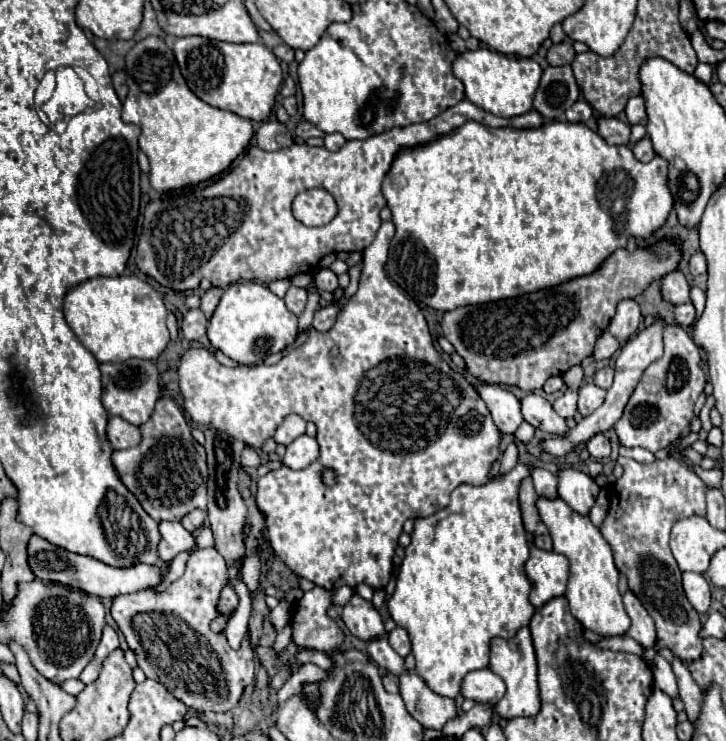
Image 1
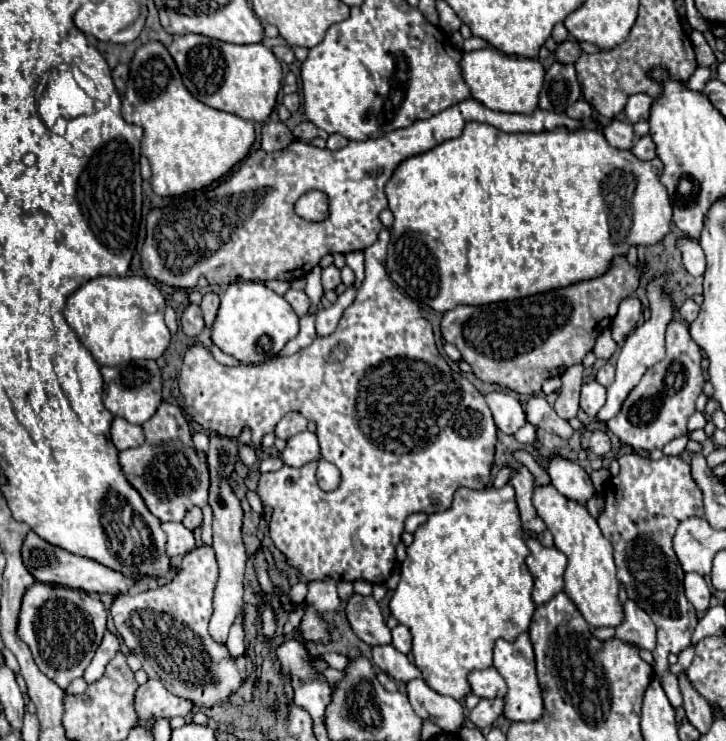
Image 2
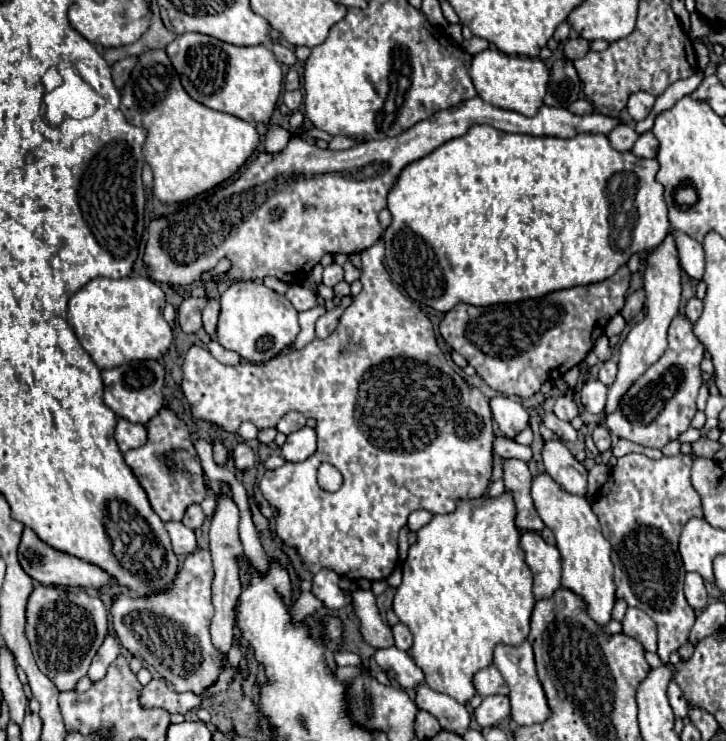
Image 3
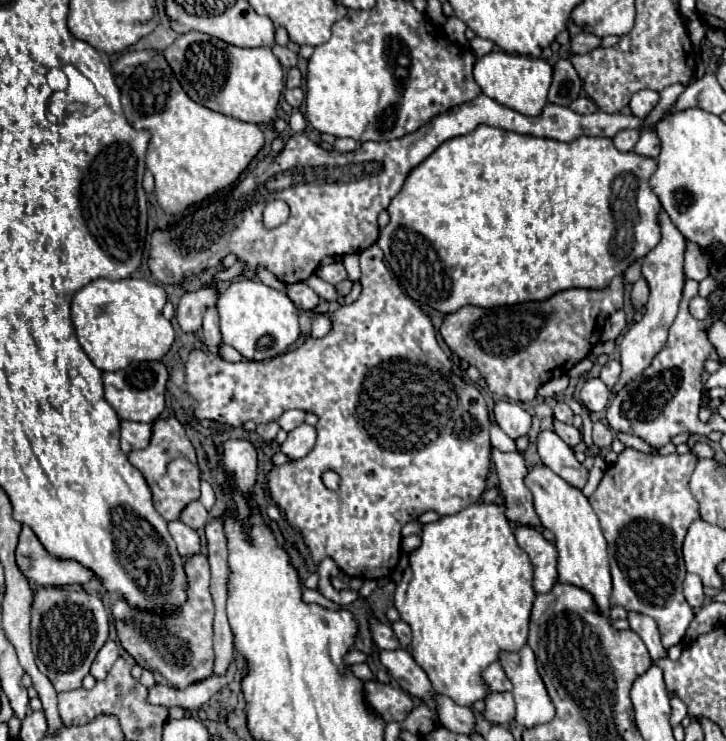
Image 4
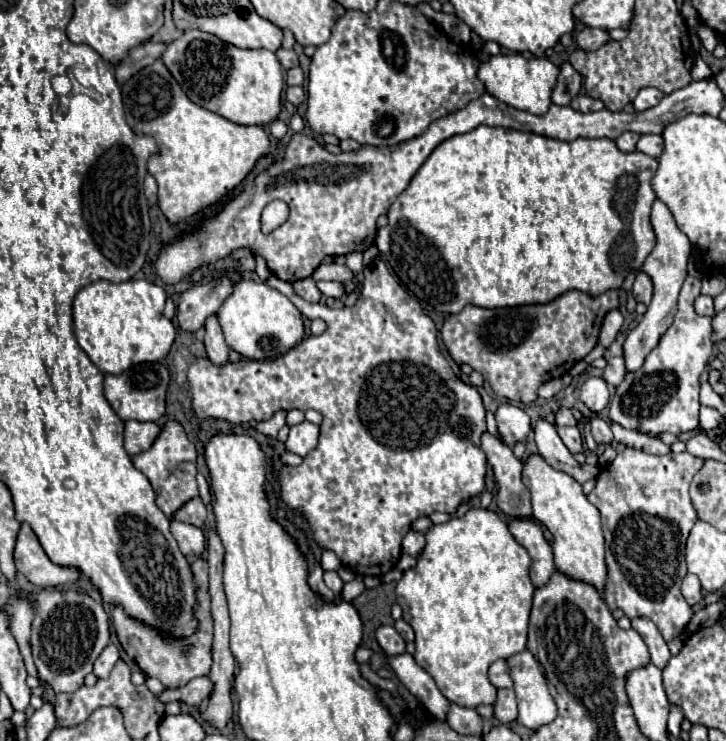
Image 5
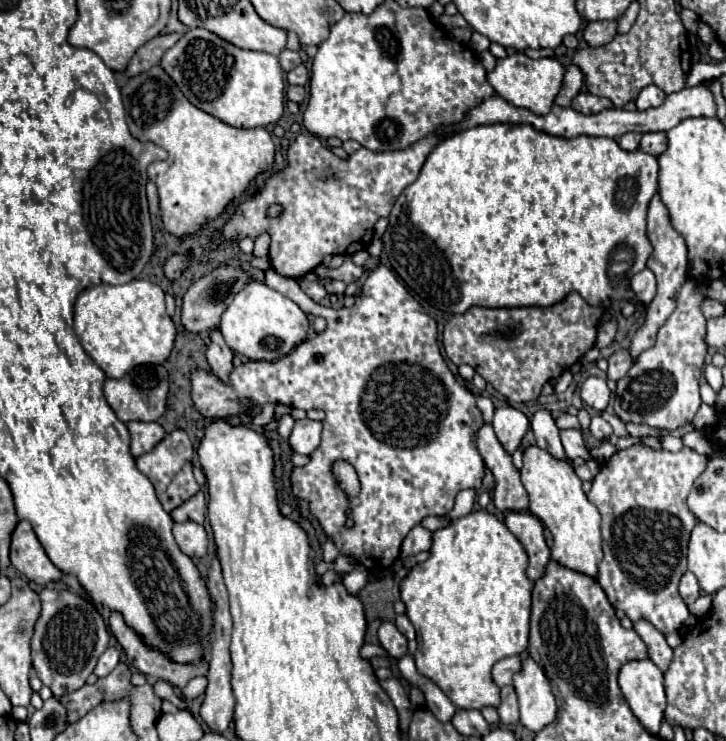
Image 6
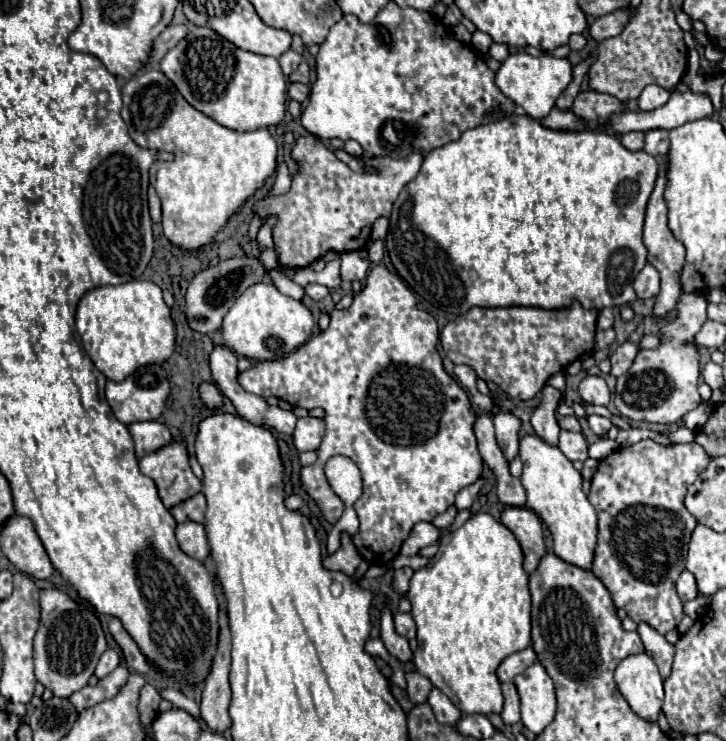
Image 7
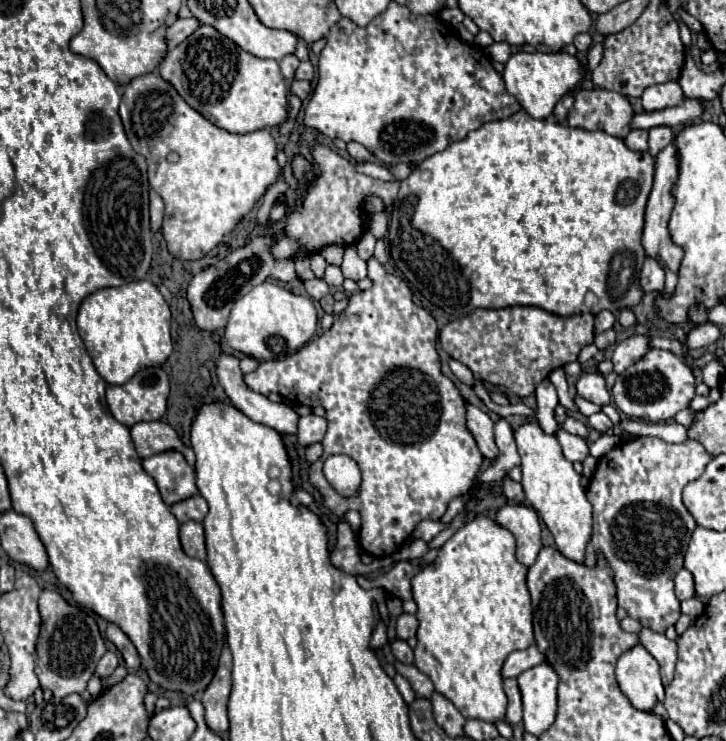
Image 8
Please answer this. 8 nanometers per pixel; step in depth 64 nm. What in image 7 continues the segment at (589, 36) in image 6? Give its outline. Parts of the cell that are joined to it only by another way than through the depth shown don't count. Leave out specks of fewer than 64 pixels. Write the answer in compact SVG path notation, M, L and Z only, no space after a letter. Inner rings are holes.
M626 8L622 10L616 10L608 16L602 16L602 18L596 18L594 24L588 28L588 36L592 36L592 40L596 42L602 42L606 38L614 38L622 32L622 28L630 22L630 14Z

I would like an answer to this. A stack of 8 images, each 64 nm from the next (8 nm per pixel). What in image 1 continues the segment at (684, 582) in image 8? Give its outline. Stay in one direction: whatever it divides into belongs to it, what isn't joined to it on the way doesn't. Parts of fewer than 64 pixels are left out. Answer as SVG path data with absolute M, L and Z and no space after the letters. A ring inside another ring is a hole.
M684 572L682 574L682 586L686 592L686 598L696 608L696 612L708 612L710 608L710 586L704 578L704 574L696 572Z

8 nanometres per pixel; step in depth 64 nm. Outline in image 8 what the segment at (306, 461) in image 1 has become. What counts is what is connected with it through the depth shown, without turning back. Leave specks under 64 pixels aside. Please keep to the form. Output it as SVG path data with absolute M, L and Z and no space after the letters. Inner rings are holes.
M310 414L310 416L304 416L298 420L298 444L300 446L310 446L310 444L316 444L316 442L322 442L326 434L326 418L322 416L316 416L316 414Z

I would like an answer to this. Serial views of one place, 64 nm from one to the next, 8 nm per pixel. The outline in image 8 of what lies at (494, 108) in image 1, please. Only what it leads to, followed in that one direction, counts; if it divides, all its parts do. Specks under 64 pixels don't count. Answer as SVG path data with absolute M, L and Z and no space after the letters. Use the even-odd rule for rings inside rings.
M516 52L504 64L504 72L502 72L506 92L512 94L520 102L524 112L528 112L532 118L538 118L538 120L550 118L554 104L564 94L568 94L578 82L582 82L582 78L584 74L582 74L580 62L574 56L562 54L562 52L556 52L556 54Z

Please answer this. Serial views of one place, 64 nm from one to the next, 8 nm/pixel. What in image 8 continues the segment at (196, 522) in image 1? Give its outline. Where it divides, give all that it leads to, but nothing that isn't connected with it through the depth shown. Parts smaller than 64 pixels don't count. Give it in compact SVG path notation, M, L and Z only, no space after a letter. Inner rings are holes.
M198 494L198 496L192 496L188 500L182 500L174 506L170 506L172 514L176 516L178 522L188 522L188 520L194 520L194 522L202 522L206 512L208 512L208 504L206 500Z

